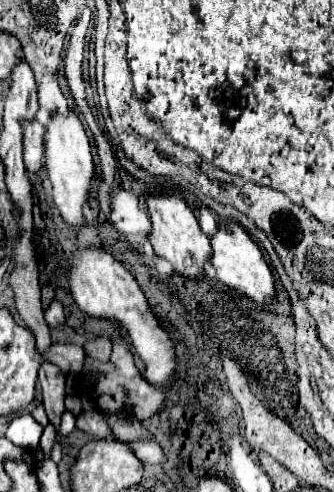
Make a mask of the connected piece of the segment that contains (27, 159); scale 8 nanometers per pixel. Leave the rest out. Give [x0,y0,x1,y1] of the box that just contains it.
[24,121,46,173]

